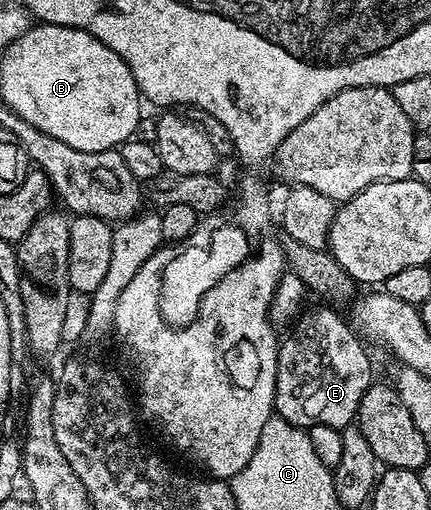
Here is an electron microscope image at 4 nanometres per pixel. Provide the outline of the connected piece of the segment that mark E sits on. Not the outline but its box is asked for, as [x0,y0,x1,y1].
[275,306,374,430]

